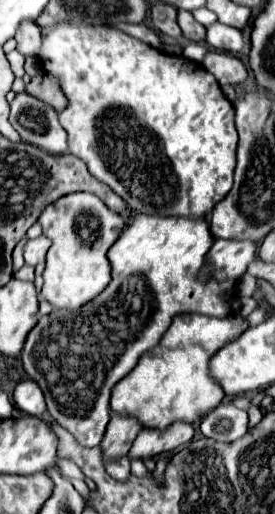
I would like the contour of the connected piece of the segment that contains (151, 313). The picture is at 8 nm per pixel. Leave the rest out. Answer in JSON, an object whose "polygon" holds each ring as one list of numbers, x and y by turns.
{"polygon":[[137,214,107,254,113,268,113,280,103,290,103,294,81,310,53,310,51,314,41,316,37,326,29,332,21,352,23,368,41,386,49,414,59,426,67,428,81,446,93,448,101,444,105,426,109,422,111,388,135,368,143,352,159,344,161,336,171,326,173,316,181,312,199,312,209,316,231,314,227,300,237,296,237,284,197,280,197,272,203,266,211,244,213,236,209,232,209,224,201,216,191,218]]}

